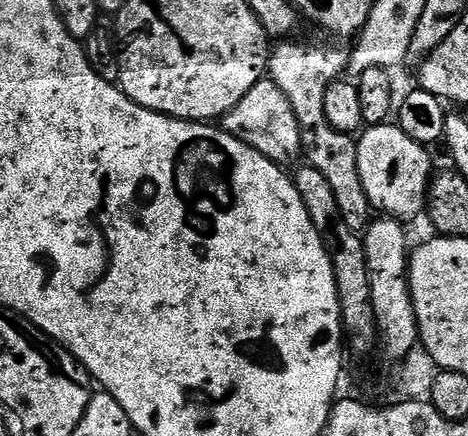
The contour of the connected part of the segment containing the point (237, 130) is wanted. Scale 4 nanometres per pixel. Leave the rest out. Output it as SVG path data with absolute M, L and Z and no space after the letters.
M270 78L260 80L258 86L254 86L254 90L250 90L250 94L242 98L242 102L238 102L238 106L234 106L224 115L222 127L234 138L246 142L246 146L258 150L276 164L296 166L301 163L302 149L298 120L286 94L282 94L280 87Z

